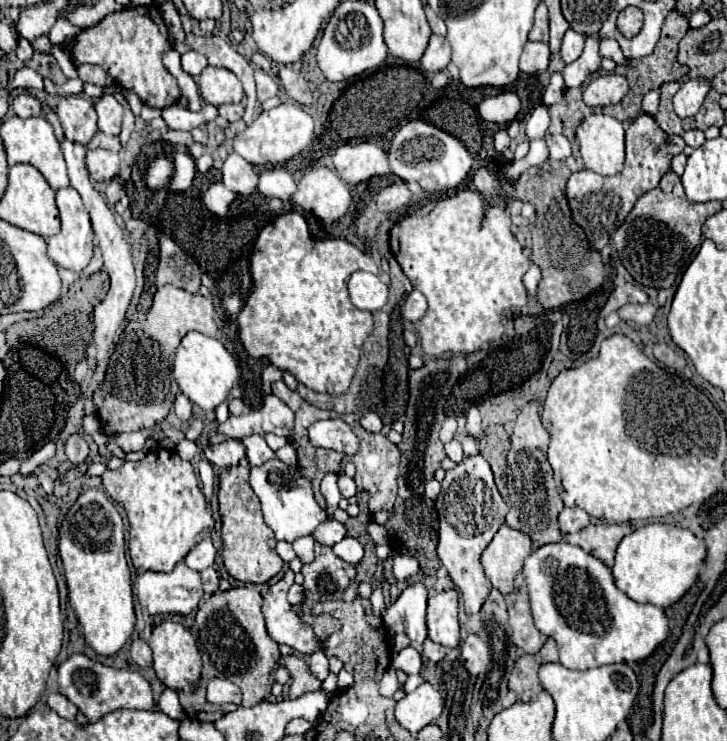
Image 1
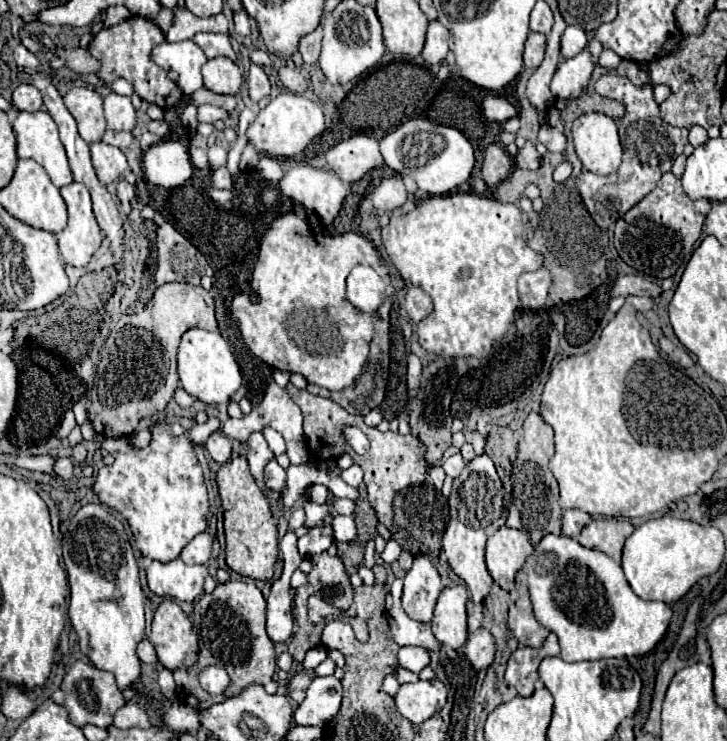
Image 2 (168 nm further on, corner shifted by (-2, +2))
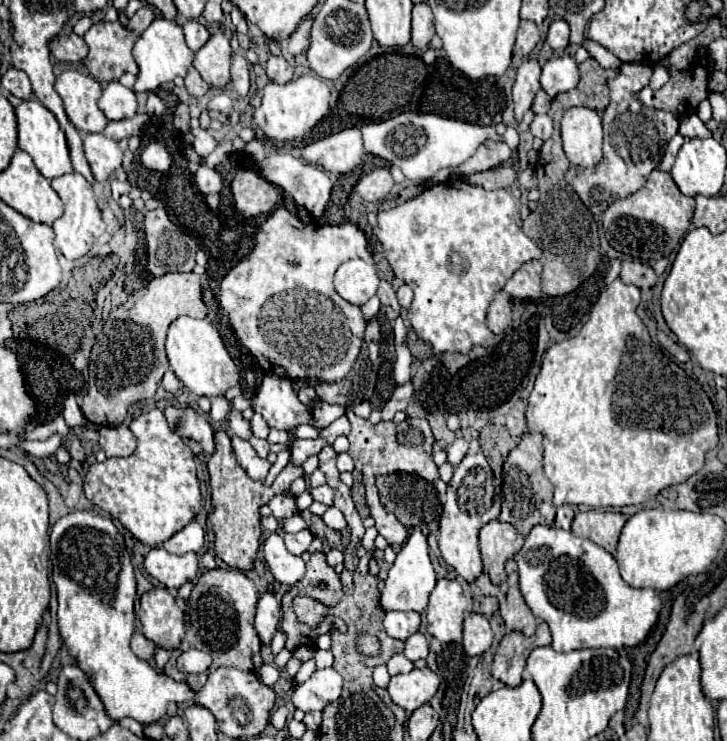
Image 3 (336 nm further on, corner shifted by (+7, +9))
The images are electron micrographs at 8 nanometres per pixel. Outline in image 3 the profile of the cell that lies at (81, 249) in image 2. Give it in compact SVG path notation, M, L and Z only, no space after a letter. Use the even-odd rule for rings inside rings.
M67 173L63 177L53 179L51 187L57 191L61 201L65 203L65 213L53 223L53 229L55 229L55 247L67 259L79 259L79 257L89 253L91 245L105 231L105 221L101 217L101 209L97 205L95 195L93 195L91 183L83 175L79 175L79 173Z

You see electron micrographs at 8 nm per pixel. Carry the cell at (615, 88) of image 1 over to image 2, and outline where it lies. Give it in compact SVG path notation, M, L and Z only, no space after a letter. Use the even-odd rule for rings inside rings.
M604 74L594 84L596 92L604 98L624 102L626 114L620 120L620 142L624 148L622 166L618 172L608 176L596 176L588 170L582 170L582 174L576 178L578 192L592 216L592 220L602 228L608 230L616 224L620 218L620 210L630 210L640 202L648 192L652 192L662 176L662 172L668 172L672 168L674 158L678 158L688 144L688 130L678 130L674 126L664 124L660 118L659 105L654 102L652 86L636 88L626 76L618 74ZM642 150L642 160L640 160Z

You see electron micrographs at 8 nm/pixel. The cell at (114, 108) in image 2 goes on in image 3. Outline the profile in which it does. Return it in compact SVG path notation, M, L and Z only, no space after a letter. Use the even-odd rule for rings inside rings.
M111 81L101 95L99 101L101 111L105 113L107 119L127 119L135 117L137 113L137 97L133 89L123 87L119 81Z

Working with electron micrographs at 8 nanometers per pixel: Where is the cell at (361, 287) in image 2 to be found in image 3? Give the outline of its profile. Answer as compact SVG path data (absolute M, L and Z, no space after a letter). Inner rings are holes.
M361 259L343 263L335 273L335 291L353 305L365 305L377 293L377 285L375 267Z

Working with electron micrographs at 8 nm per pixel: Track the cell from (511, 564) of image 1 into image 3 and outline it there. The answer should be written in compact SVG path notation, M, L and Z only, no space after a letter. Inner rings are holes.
M489 521L479 533L479 547L483 557L483 567L491 577L493 585L507 579L505 561L511 559L523 545L523 535L509 523Z

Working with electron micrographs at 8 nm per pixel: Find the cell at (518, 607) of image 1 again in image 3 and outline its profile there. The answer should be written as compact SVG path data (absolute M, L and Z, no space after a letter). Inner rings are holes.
M509 559L505 563L507 571L507 609L503 609L503 619L507 625L507 631L521 631L525 635L533 635L537 629L537 619L527 607L521 591L519 591L519 581L517 581L517 563L515 559Z

